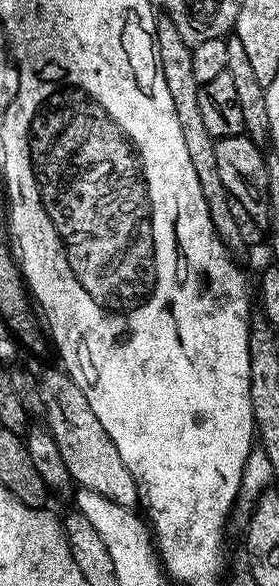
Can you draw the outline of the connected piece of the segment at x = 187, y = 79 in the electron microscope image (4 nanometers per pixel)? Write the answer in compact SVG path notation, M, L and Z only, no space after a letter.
M166 16L155 19L155 52L159 56L159 71L165 76L165 85L169 88L169 97L173 99L173 109L177 111L177 120L181 124L181 133L189 152L189 160L193 160L193 172L197 172L197 180L201 180L201 196L205 196L205 204L209 204L209 216L213 220L213 228L221 236L228 251L232 255L248 249L245 240L241 240L237 223L229 212L229 195L225 184L221 184L221 176L217 172L217 152L215 139L209 136L205 124L201 120L201 107L197 104L201 83L193 76L193 56L191 47L181 40L181 32L177 32L177 24Z

